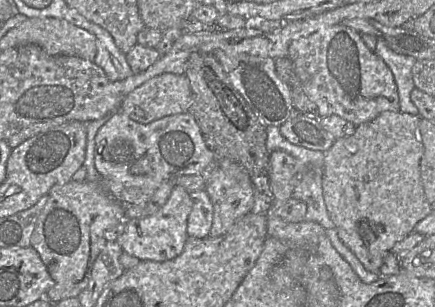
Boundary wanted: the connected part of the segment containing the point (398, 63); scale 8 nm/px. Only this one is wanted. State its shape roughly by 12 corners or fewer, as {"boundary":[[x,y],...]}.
{"boundary":[[381,37],[374,52],[387,64],[400,111],[418,115],[411,101],[416,59],[394,52]]}

